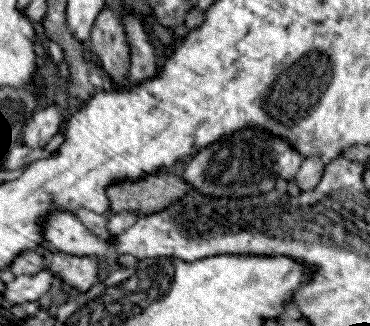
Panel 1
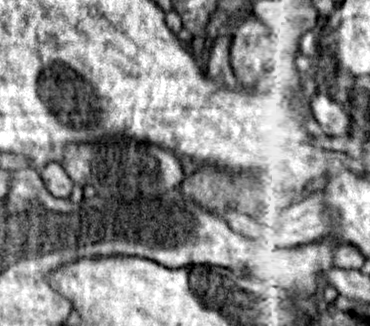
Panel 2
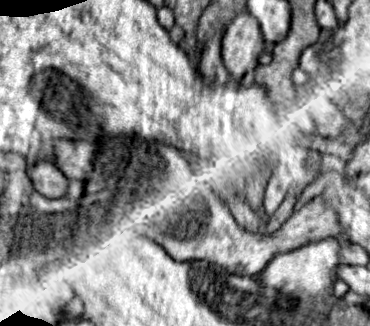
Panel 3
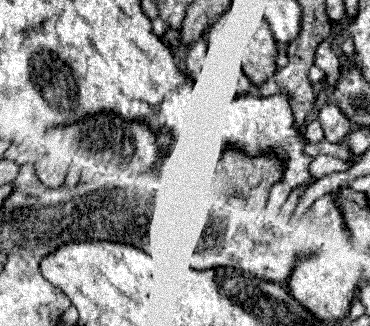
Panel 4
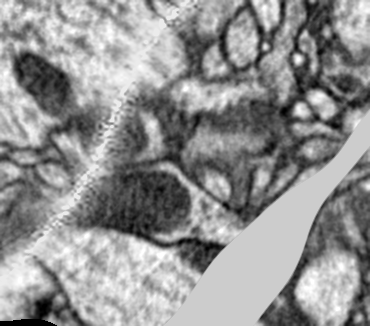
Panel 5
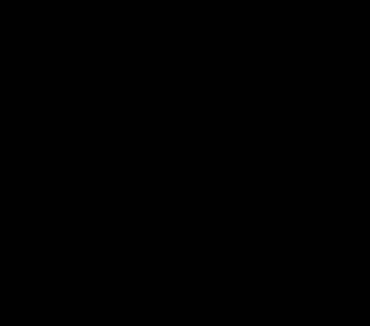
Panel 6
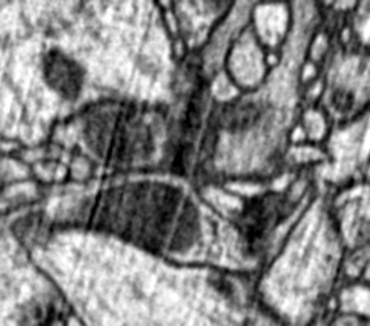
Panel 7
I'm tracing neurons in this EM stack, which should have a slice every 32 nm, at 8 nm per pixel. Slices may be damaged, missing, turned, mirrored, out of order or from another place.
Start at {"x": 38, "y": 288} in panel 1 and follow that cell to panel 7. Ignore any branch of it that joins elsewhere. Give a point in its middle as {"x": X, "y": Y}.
{"x": 358, "y": 299}

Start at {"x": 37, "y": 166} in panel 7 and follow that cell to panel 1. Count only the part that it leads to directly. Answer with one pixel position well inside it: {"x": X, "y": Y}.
{"x": 310, "y": 171}

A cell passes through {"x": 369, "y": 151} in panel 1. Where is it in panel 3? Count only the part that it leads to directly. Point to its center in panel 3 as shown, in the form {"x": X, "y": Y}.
{"x": 5, "y": 162}

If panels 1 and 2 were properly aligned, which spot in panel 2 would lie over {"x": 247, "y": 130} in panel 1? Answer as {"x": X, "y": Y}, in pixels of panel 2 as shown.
{"x": 122, "y": 140}

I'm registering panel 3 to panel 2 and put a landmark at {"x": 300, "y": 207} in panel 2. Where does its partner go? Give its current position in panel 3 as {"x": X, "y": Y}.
{"x": 300, "y": 214}

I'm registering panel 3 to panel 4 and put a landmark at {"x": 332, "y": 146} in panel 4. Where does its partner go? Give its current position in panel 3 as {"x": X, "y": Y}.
{"x": 324, "y": 140}

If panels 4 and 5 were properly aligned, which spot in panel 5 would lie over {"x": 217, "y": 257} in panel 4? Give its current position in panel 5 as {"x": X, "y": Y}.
{"x": 181, "y": 231}

